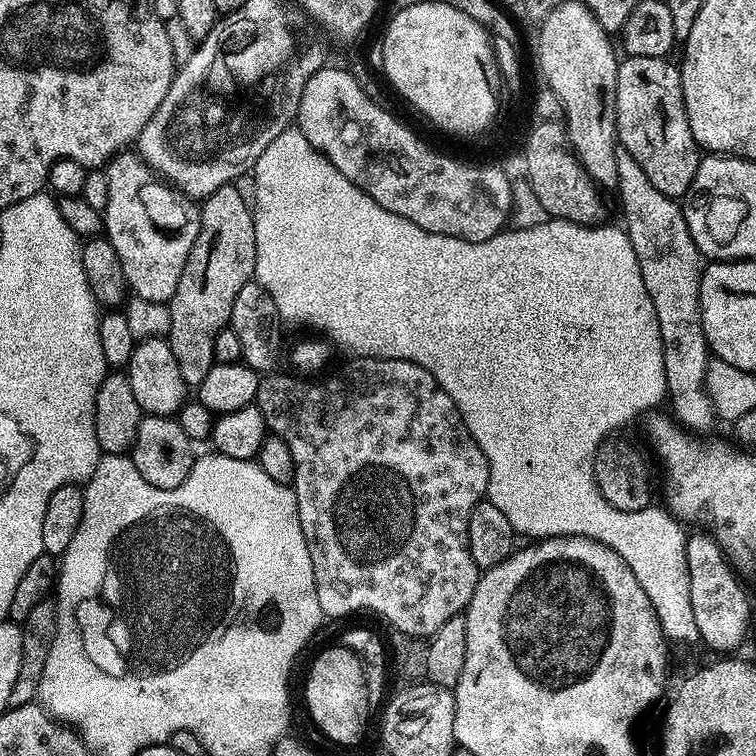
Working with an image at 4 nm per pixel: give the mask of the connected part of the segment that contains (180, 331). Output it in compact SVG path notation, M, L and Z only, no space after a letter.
M235 183L227 184L218 190L214 190L214 194L203 197L202 203L199 205L200 229L198 230L198 238L190 250L190 258L186 258L186 266L182 270L182 278L178 278L178 290L174 290L172 299L167 303L168 309L170 310L170 330L166 339L170 350L174 350L174 359L178 362L178 371L182 373L182 378L190 386L200 384L202 378L206 378L206 374L210 374L213 364L216 363L216 359L214 358L214 338L218 338L218 334L222 329L229 327L228 319L230 318L230 310L234 310L234 298L238 295L238 290L242 290L242 286L253 283L256 274L256 235L254 234L252 208L246 196L246 201L244 201L243 194L236 187L237 185Z

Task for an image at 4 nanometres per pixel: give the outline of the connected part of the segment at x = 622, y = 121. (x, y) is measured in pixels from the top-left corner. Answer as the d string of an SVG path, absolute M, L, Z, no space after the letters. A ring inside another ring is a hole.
M628 56L621 59L616 65L616 135L618 137L619 147L624 148L634 158L634 162L638 162L638 166L642 166L642 170L646 170L646 178L650 178L650 182L654 182L654 186L658 186L658 190L662 190L662 194L673 198L683 198L688 193L690 182L694 182L694 174L698 170L702 159L702 149L696 143L694 134L690 130L690 122L686 118L686 110L684 109L684 95L682 94L682 82L680 81L680 70L675 63L671 64L671 59L655 56L654 58L642 58L641 56Z

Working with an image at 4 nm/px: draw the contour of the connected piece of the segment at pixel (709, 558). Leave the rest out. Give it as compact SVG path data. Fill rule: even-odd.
M707 534L689 535L686 539L686 558L689 562L690 603L694 610L694 622L697 623L699 643L713 648L716 654L732 654L736 647L748 636L748 623L752 620L752 604L740 585L741 577L734 571L729 559L721 550L719 544Z

